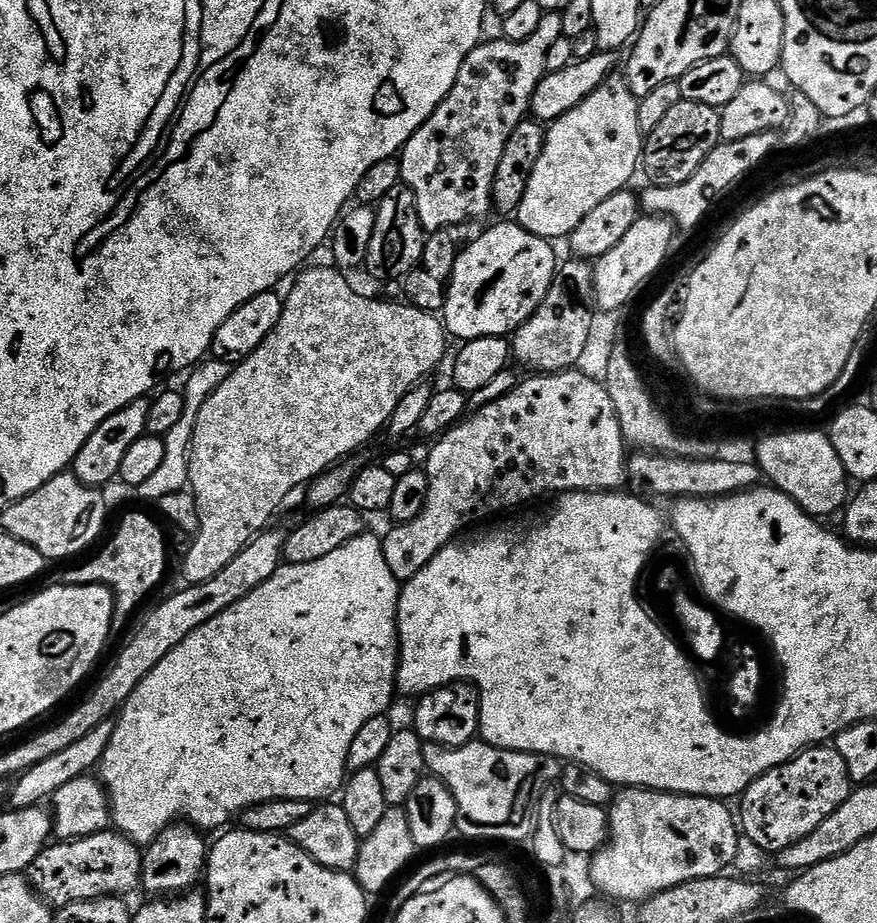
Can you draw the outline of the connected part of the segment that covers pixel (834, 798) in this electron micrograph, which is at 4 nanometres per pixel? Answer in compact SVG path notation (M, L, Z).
M835 747L805 748L794 759L759 776L742 793L738 824L747 839L758 842L765 852L775 854L798 842L798 838L806 838L806 834L810 834L818 822L830 818L853 791L846 762L842 762L842 754L838 754Z

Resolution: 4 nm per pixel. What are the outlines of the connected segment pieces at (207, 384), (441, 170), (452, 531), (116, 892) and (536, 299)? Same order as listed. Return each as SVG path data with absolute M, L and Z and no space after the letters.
M205 358L187 373L188 381L182 385L186 410L182 414L182 419L174 425L174 430L170 430L170 434L163 437L166 458L162 461L161 468L147 482L142 482L142 486L135 488L136 496L158 502L162 498L166 498L166 494L178 494L189 487L188 459L192 457L192 435L196 429L198 410L202 410L202 402L206 402L206 398L210 398L210 394L214 394L214 390L218 390L218 386L222 386L222 382L226 382L229 371L230 365L226 362L215 358Z
M548 10L534 34L522 42L497 38L477 44L462 62L450 94L404 143L398 156L399 179L414 190L425 233L452 230L455 224L480 220L493 211L492 183L502 150L506 150L510 134L529 115L534 90L546 74L546 54L563 35L560 12Z
M579 370L545 372L543 374L532 374L529 377L529 380L528 377L521 379L517 388L510 390L510 394L490 402L490 406L482 406L482 410L465 415L459 424L453 426L433 443L436 445L433 446L432 453L428 456L428 465L426 465L428 481L430 482L430 494L426 498L426 506L422 510L422 514L418 514L418 518L414 518L410 522L392 526L392 529L386 534L383 533L382 536L386 562L396 580L407 582L410 578L414 578L414 574L418 574L418 570L422 570L422 566L426 566L430 562L430 558L434 558L434 554L438 554L465 531L464 524L470 523L472 519L480 520L476 522L487 521L492 518L487 518L487 516L494 515L499 508L516 508L519 504L526 503L527 500L536 500L539 496L548 496L551 492L556 492L555 494L566 492L615 492L625 487L628 478L628 461L626 453L624 454L626 441L620 429L620 419L614 410L614 402L610 402L610 394L603 383L587 377Z
M115 830L99 832L81 840L49 843L48 847L42 850L42 854L34 858L26 873L28 883L36 891L37 896L52 906L77 904L83 900L101 900L103 896L127 897L129 895L127 892L141 887L143 874L144 858L141 849L133 840Z
M500 222L488 228L477 240L461 247L456 253L451 278L448 280L445 304L442 311L442 323L449 337L457 336L461 342L490 338L507 337L532 317L534 310L546 298L550 282L558 267L553 241L544 240L538 234L530 234L519 222Z

